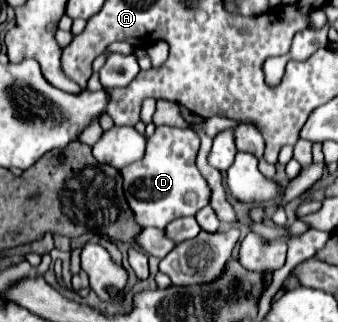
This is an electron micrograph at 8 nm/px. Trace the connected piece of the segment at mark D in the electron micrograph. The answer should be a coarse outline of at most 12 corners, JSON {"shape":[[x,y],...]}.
{"shape":[[157,126],[121,170],[141,228],[195,216],[211,190],[199,134]]}

